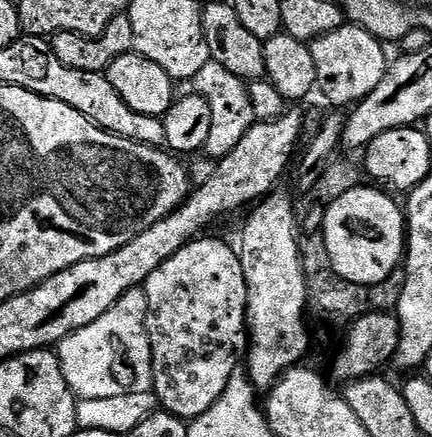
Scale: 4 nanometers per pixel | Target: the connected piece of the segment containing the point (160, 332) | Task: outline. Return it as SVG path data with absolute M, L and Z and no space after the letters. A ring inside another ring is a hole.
M205 235L196 241L190 241L182 249L175 251L175 255L171 255L171 259L167 259L167 263L163 263L163 267L156 269L145 280L143 286L149 304L149 312L145 315L145 326L149 332L149 342L153 352L153 388L151 392L157 397L158 406L164 412L172 413L174 417L182 419L192 419L203 415L203 411L207 411L207 407L211 407L211 403L215 403L215 399L219 399L219 395L223 395L223 387L227 387L231 375L238 372L240 365L237 364L240 361L242 364L249 348L249 334L245 320L247 315L247 279L243 279L243 267L238 250L234 246L232 249L225 241L216 241L215 238L209 236Z

